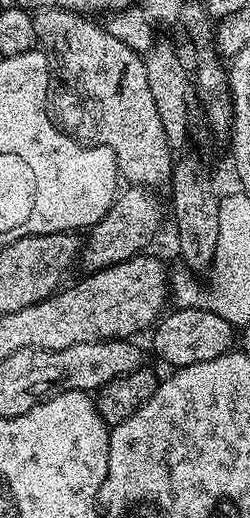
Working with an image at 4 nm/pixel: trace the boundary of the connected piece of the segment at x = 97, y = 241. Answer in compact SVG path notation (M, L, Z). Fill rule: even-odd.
M129 186L128 190L121 190L116 200L113 201L106 215L99 222L89 229L87 237L81 248L80 263L84 265L87 272L96 272L108 266L117 265L120 262L128 261L129 258L137 256L148 241L155 235L162 223L162 205L153 190L141 186Z

